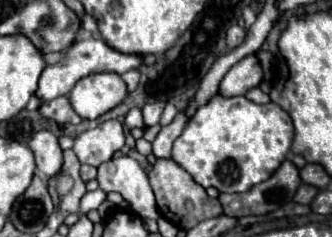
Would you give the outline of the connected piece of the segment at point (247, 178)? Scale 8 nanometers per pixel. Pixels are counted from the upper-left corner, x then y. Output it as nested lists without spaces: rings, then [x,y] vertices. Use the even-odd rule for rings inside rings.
[[[216,93],[206,105],[198,107],[196,113],[186,123],[182,135],[174,141],[172,147],[172,159],[190,173],[190,177],[206,187],[214,187],[220,193],[244,193],[252,185],[258,185],[260,181],[266,181],[286,159],[290,151],[294,135],[294,125],[290,115],[276,103],[258,105],[246,97],[222,97]]]

